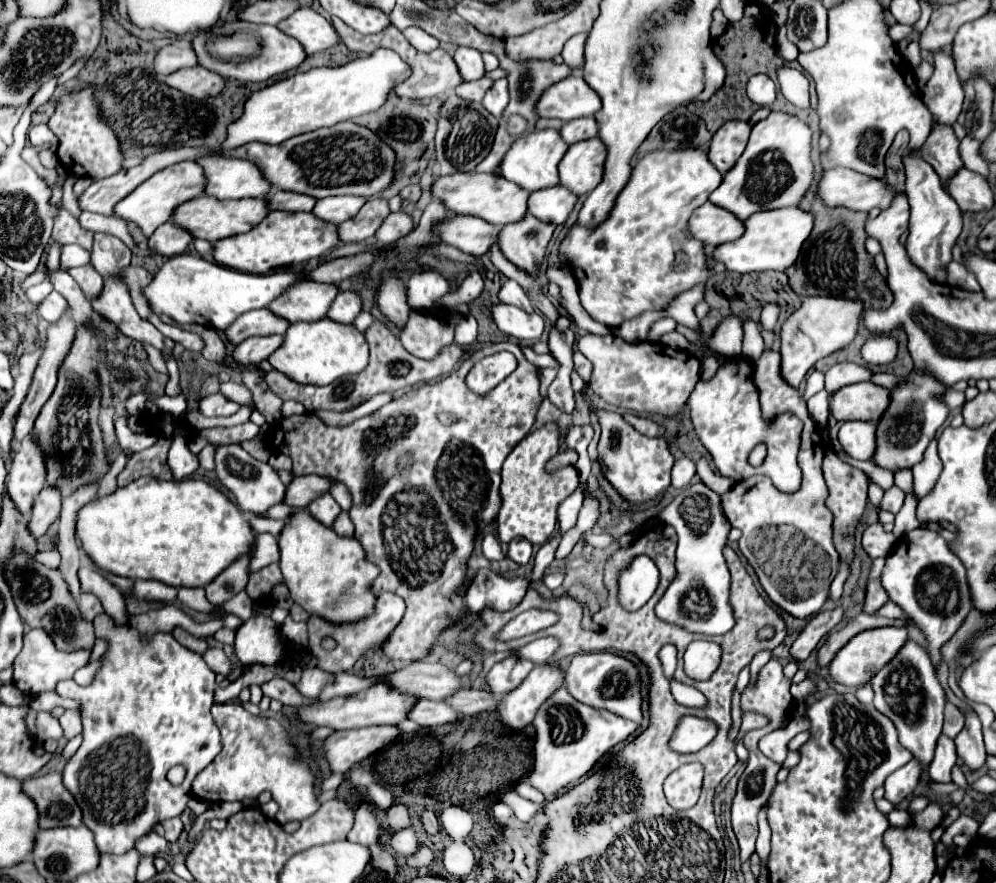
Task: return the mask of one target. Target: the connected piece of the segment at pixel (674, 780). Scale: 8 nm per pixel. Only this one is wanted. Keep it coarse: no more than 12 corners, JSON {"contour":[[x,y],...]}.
{"contour":[[685,764],[665,780],[675,810],[697,804],[703,784],[701,764]]}

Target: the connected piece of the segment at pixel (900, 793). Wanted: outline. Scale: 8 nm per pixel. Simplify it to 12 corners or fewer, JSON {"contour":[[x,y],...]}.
{"contour":[[917,760],[895,770],[885,782],[885,798],[901,804],[919,786]]}

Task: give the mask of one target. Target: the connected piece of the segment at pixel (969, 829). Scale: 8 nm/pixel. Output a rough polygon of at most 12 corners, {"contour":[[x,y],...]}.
{"contour":[[961,815],[945,829],[941,841],[953,847],[953,836],[978,834],[974,818]]}

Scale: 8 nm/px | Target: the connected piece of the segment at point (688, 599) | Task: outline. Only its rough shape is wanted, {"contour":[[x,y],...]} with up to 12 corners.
{"contour":[[705,484],[659,518],[679,536],[677,580],[655,612],[689,632],[733,628],[723,546],[731,530]]}

